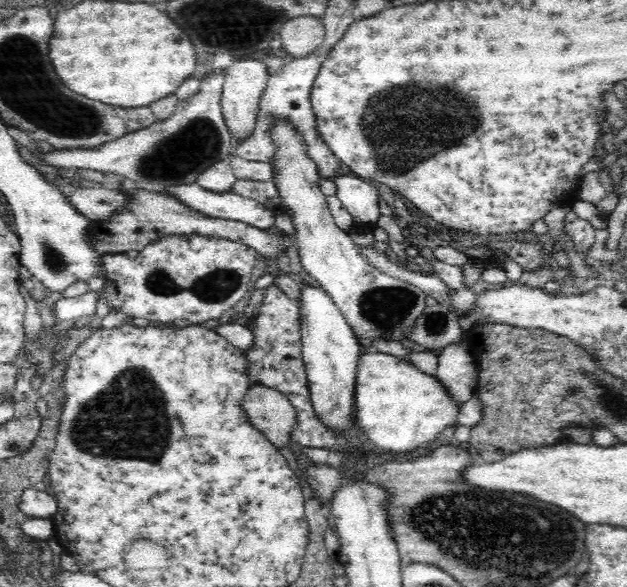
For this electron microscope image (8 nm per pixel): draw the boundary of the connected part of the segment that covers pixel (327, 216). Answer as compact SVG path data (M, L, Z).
M276 118L271 127L275 147L274 179L285 213L294 221L295 252L301 265L318 281L338 307L339 312L354 330L362 352L371 351L376 339L407 344L408 333L430 302L422 288L410 282L388 276L374 268L360 253L348 233L336 226L327 205L327 197L320 190L320 172L314 160L306 154L306 140L296 132L294 124Z

